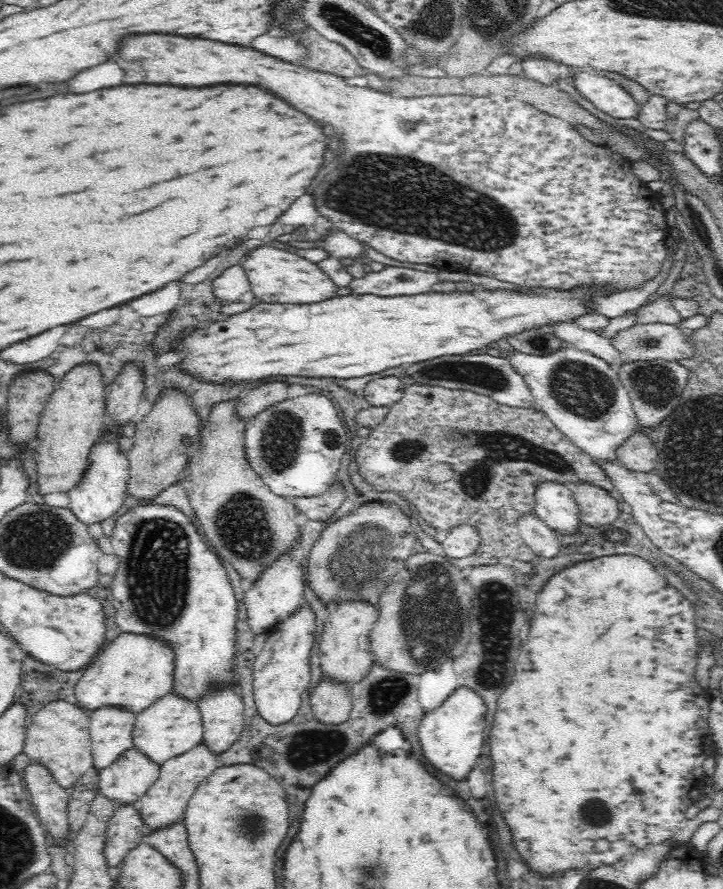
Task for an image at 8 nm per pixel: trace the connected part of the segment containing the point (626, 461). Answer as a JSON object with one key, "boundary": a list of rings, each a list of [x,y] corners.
{"boundary":[[[642,432],[629,434],[615,449],[615,459],[636,472],[652,472],[657,452],[649,438]]]}

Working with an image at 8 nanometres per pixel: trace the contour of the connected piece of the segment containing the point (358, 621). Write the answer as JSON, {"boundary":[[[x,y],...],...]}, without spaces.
{"boundary":[[[346,602],[334,605],[322,620],[318,632],[318,668],[324,678],[337,682],[357,681],[368,674],[373,656],[367,648],[368,632],[377,617],[377,608],[373,602]]]}

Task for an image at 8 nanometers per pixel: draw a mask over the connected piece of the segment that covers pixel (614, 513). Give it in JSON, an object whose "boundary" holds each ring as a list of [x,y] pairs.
{"boundary":[[[587,483],[568,485],[567,488],[578,507],[581,527],[612,524],[619,517],[619,502],[605,489]]]}

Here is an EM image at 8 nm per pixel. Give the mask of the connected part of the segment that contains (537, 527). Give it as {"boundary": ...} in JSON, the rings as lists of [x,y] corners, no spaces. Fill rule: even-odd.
{"boundary":[[[534,514],[526,515],[518,520],[519,537],[538,558],[554,558],[559,553],[561,544],[558,534],[550,530],[540,518]]]}

